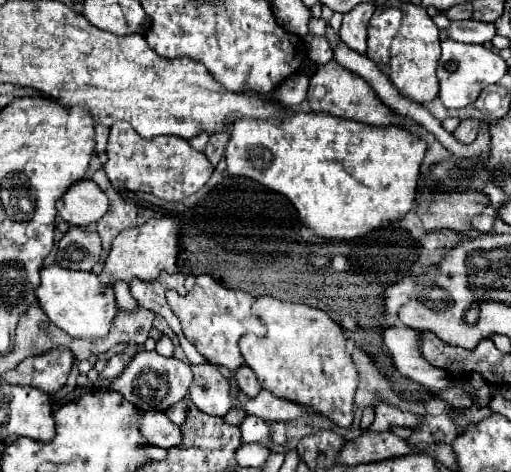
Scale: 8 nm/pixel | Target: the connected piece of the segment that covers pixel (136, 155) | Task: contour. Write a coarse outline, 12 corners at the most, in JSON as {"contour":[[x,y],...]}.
{"contour":[[113,123],[115,189],[181,201],[215,171],[185,139]]}

